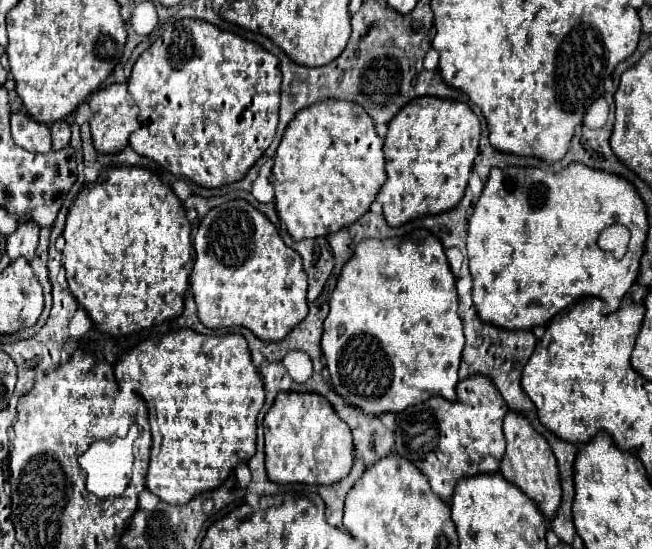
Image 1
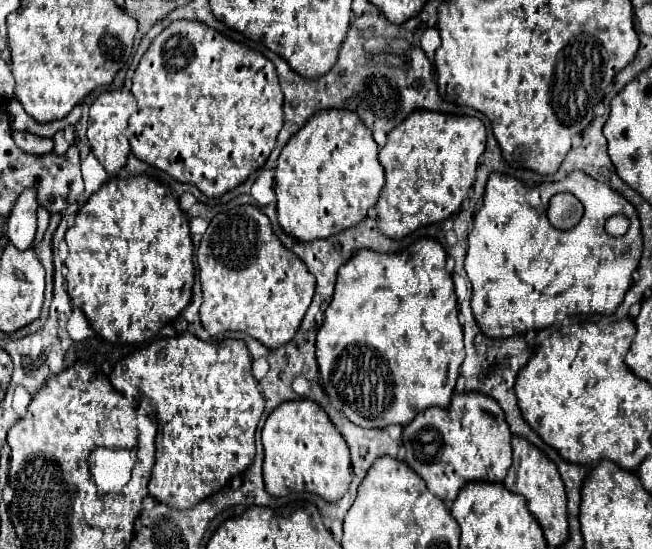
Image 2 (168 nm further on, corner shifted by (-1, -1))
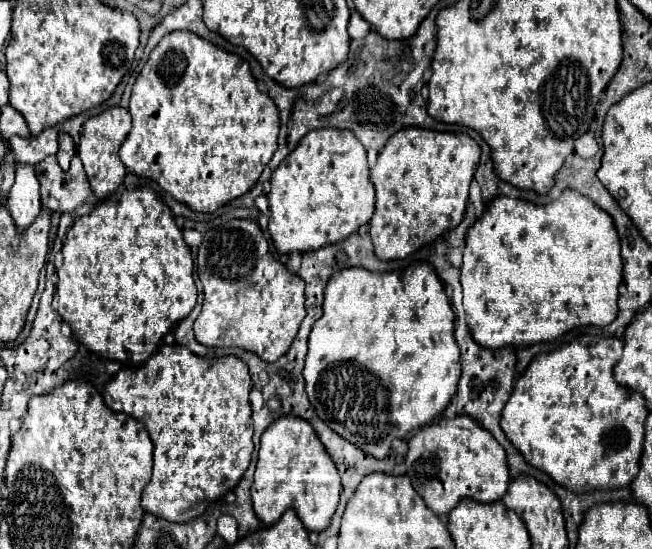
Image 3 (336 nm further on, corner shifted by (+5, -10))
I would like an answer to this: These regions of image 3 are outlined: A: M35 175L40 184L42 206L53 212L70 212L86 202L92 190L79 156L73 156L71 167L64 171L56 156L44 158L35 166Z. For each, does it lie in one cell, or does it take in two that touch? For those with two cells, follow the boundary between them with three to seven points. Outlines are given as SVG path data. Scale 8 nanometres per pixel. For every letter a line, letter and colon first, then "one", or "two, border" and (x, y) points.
A: one

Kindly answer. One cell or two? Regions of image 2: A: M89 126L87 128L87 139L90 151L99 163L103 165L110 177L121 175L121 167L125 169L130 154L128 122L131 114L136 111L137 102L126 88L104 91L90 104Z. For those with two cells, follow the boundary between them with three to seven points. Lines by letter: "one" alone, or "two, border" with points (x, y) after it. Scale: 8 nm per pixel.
A: one

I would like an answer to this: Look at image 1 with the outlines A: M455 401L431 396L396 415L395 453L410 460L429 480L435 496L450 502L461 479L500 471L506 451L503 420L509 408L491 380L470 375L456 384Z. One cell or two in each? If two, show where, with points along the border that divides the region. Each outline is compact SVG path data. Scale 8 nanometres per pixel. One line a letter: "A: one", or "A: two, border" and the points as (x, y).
A: one

